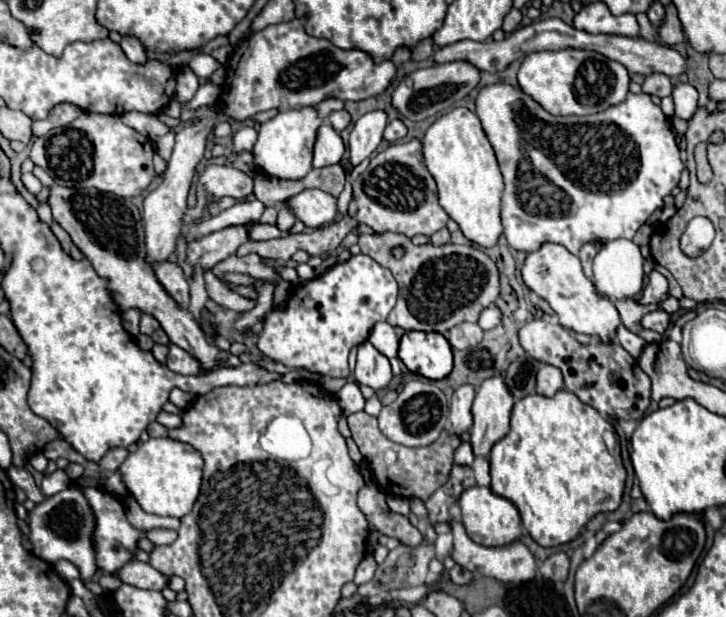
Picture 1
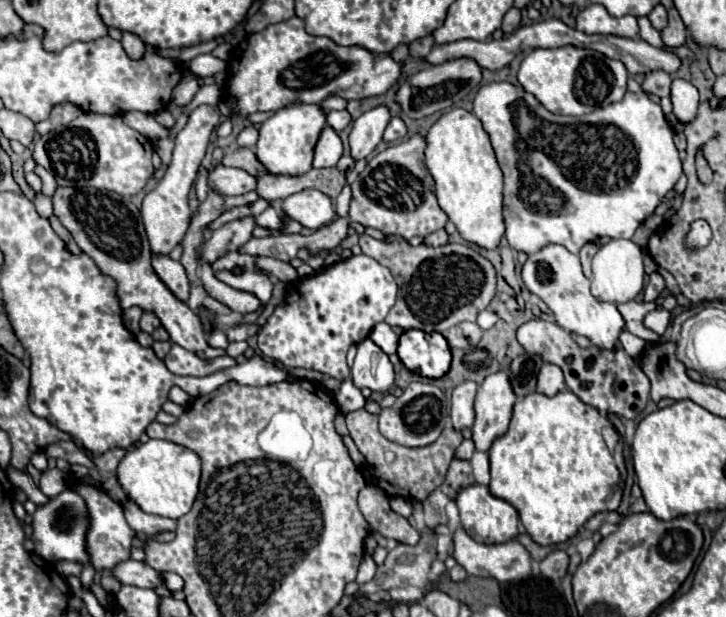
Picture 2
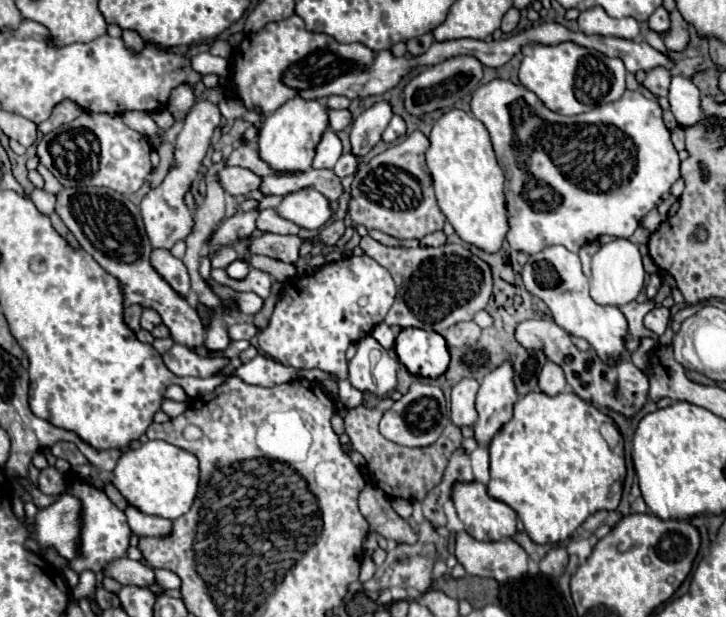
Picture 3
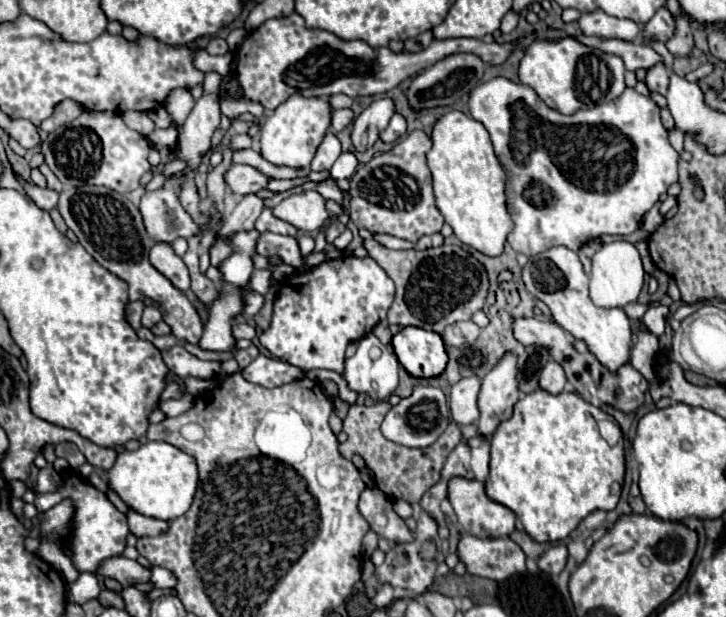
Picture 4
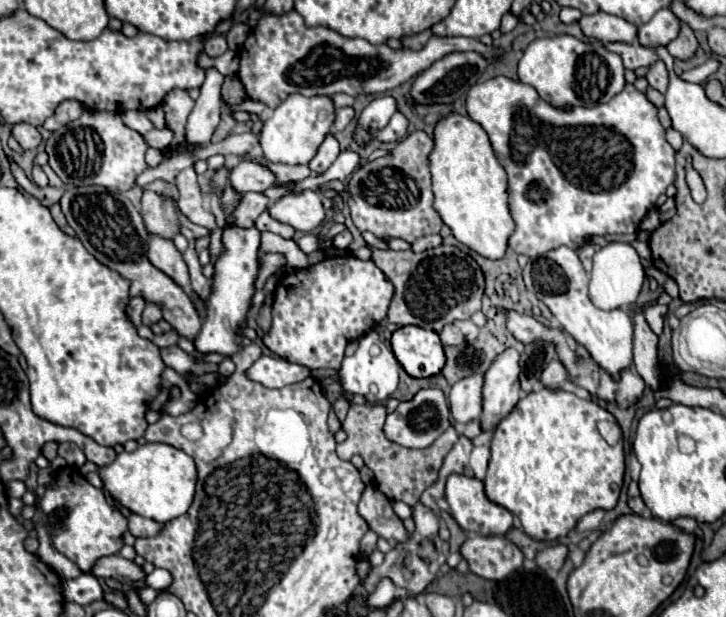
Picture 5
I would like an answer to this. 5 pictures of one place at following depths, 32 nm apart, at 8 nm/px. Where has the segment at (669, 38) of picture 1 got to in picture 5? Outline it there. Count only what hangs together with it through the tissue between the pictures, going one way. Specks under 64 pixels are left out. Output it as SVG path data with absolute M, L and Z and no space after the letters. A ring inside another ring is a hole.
M682 22L680 24L680 36L676 36L676 40L672 40L672 44L668 44L666 48L674 58L680 58L680 60L692 58L696 48L698 48L698 42L694 38L692 28L686 22Z

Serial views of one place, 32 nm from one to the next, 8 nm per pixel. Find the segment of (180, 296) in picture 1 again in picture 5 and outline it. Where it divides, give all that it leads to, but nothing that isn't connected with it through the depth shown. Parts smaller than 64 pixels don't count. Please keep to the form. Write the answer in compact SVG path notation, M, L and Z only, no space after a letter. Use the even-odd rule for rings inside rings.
M150 236L150 250L148 250L148 260L162 270L166 276L170 276L180 288L186 288L190 284L188 268L182 260L182 254L174 248L172 240L164 240L158 236Z

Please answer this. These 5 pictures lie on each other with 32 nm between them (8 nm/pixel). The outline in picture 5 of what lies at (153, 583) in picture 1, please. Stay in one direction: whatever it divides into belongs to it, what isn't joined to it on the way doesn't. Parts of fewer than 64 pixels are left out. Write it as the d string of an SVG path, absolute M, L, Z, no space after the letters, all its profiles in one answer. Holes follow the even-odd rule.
M118 554L100 558L92 568L92 574L98 578L116 578L122 586L134 586L146 578L146 572L134 560L126 560Z

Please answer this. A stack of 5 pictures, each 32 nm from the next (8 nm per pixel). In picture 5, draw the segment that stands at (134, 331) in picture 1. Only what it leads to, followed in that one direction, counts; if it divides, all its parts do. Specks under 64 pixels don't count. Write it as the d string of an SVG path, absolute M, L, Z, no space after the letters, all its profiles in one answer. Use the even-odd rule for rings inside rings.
M132 298L130 304L128 304L128 308L126 308L126 314L128 314L128 318L130 318L130 322L132 322L134 326L140 326L140 316L142 316L144 304L146 304L146 302L144 302L142 298Z

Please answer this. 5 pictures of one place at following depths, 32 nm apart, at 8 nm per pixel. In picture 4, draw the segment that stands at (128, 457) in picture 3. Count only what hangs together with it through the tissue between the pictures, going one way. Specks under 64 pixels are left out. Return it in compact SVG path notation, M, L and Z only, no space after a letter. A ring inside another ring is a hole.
M146 442L138 450L124 450L108 472L108 486L136 512L160 520L174 520L188 512L198 484L196 460L168 442Z

